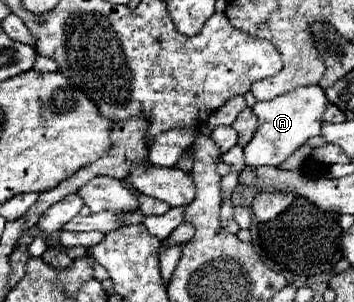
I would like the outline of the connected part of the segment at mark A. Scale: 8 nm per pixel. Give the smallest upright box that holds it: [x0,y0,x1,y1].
[244,85,328,167]

